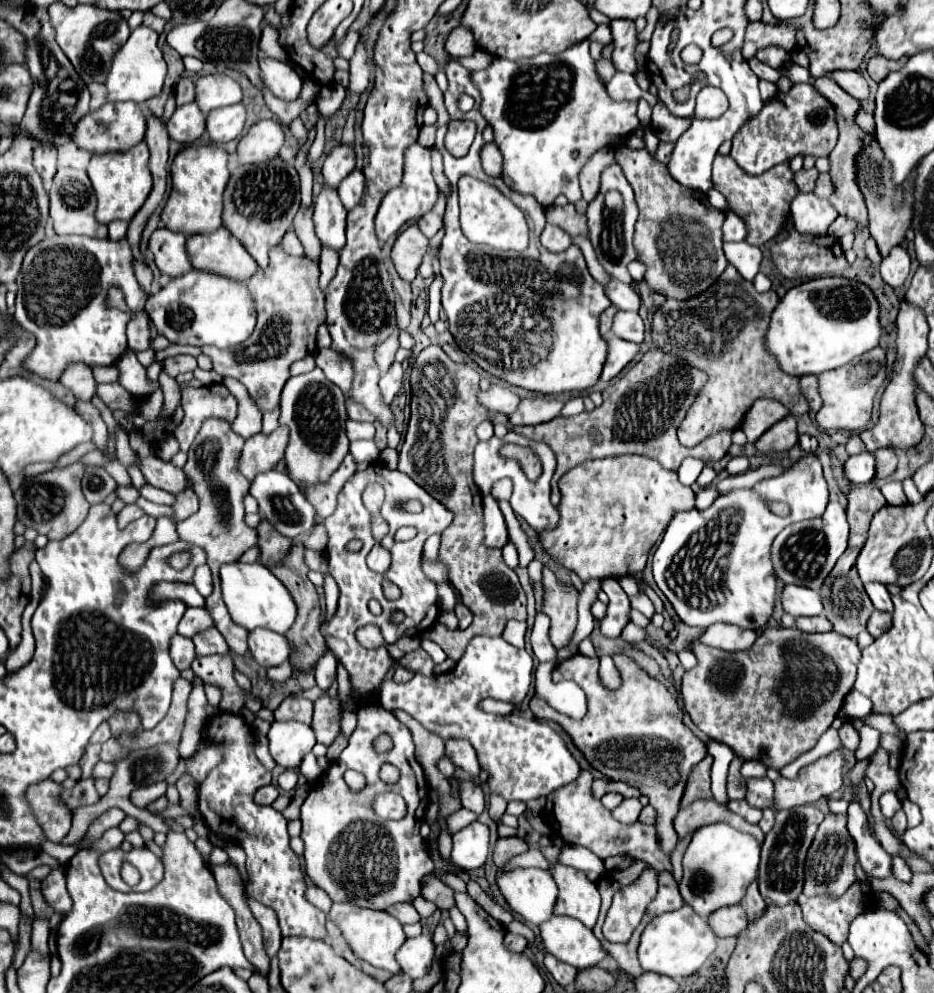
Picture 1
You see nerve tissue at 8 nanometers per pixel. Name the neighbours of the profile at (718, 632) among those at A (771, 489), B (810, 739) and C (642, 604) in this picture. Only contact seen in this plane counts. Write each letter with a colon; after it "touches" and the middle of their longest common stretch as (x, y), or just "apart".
A: touches (731, 625)
B: touches (726, 649)
C: apart

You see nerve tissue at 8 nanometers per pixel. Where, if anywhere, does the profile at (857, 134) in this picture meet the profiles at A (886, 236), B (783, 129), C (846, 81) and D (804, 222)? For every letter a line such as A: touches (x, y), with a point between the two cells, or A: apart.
A: touches (858, 183)
B: touches (834, 110)
C: touches (843, 88)
D: touches (833, 206)

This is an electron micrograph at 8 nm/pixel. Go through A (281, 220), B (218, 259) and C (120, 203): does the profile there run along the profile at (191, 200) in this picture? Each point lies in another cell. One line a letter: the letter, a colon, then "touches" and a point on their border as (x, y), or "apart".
A: touches (223, 202)
B: touches (205, 233)
C: apart

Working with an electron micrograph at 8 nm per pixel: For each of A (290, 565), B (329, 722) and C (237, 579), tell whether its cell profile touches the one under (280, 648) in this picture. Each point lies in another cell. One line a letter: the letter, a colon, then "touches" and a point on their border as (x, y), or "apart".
A: touches (290, 646)
B: apart
C: touches (268, 629)

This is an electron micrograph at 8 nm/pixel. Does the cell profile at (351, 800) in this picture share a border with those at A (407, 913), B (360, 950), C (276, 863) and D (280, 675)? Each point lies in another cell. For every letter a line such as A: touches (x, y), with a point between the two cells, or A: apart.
A: touches (399, 902)
B: touches (358, 905)
C: touches (303, 869)
D: apart

